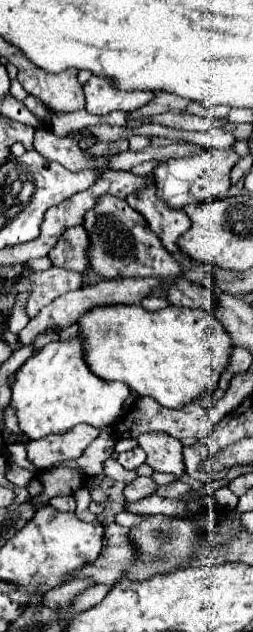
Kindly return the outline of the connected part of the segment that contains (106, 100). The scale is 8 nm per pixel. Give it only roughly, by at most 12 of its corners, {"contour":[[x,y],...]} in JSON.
{"contour":[[108,78],[84,86],[86,110],[138,110],[154,94],[116,90]]}

